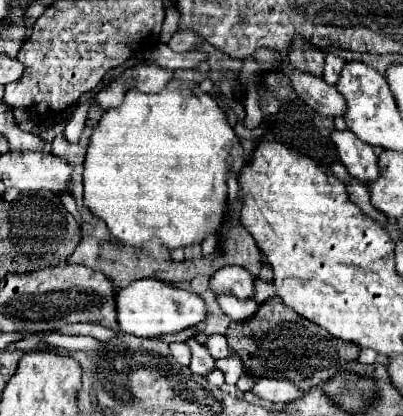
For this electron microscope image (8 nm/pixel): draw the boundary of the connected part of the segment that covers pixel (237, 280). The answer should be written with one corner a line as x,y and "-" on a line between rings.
225,266
211,276
209,288
215,294
229,294
235,298
251,298
253,280
255,280
255,276
249,274
241,266

